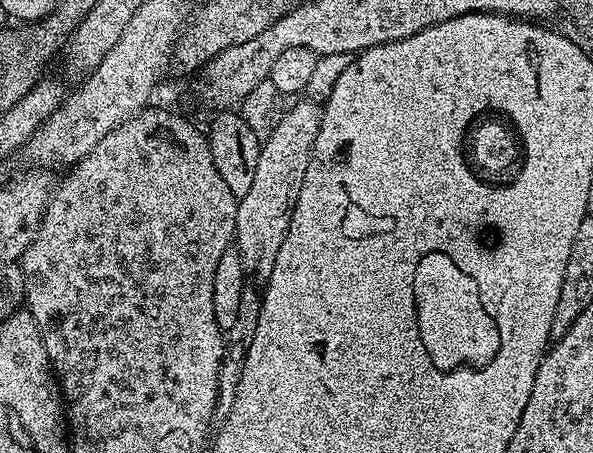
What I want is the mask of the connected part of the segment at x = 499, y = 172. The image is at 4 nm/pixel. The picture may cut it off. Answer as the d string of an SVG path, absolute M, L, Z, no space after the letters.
M481 107L481 111L473 111L473 115L465 119L465 127L461 127L457 151L461 151L461 167L473 175L473 183L481 183L481 187L489 187L489 191L509 191L509 187L517 187L521 175L525 175L525 167L529 167L529 139L525 139L517 115L505 111L505 107Z

